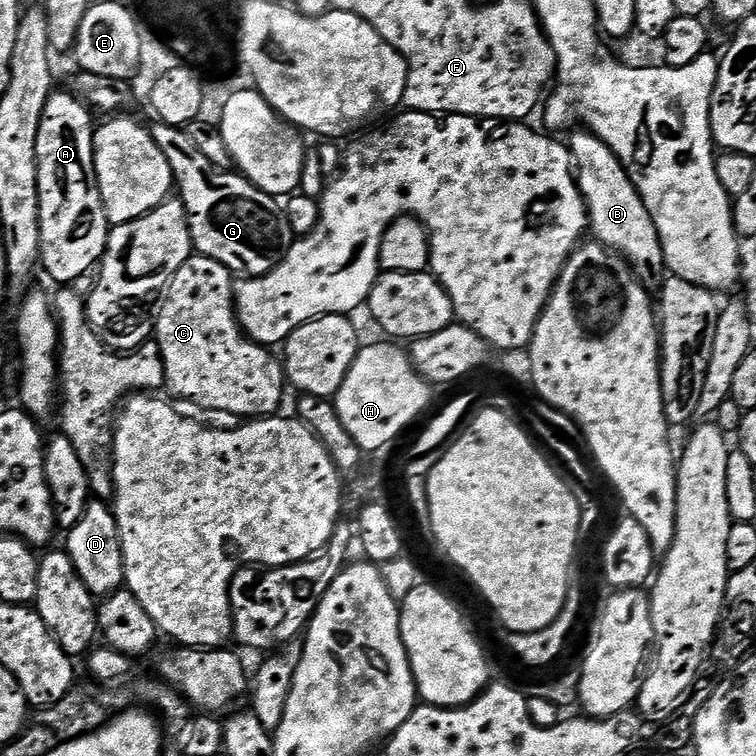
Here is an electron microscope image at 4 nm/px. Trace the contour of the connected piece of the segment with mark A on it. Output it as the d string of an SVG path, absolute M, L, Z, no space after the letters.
M53 91L52 97L46 102L46 110L42 114L42 122L38 128L38 206L40 207L40 264L49 272L49 277L53 281L60 276L69 276L73 282L79 281L80 276L84 276L88 271L95 269L100 261L104 258L104 252L108 249L108 233L110 225L108 215L104 209L102 202L102 194L98 186L98 178L96 177L96 167L94 166L94 123L92 124L93 113L87 104L80 99L79 96L71 91L60 92Z

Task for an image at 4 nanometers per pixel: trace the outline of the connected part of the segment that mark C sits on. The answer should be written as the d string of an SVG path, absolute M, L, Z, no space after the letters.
M194 254L174 274L174 278L168 283L166 291L158 304L158 311L155 313L156 326L154 329L154 339L160 348L160 357L164 363L164 379L167 391L172 391L174 395L181 396L184 400L193 400L196 404L201 404L204 408L213 408L216 412L229 412L236 418L263 418L275 416L281 411L280 403L284 400L284 388L286 389L286 377L284 375L284 365L278 359L275 351L269 350L265 345L256 344L249 340L244 334L244 329L240 326L240 321L236 319L236 289L234 287L234 274L222 262L214 262L214 258L206 258L199 254Z

